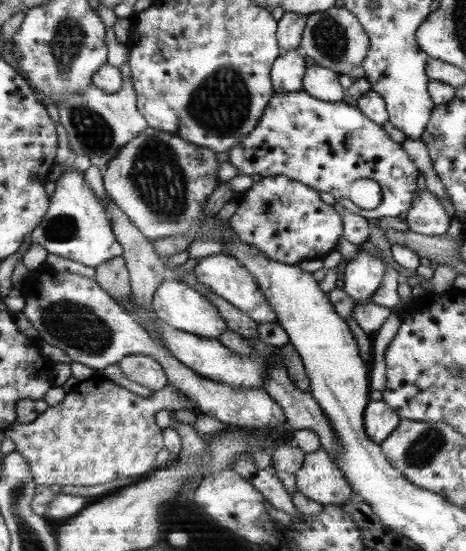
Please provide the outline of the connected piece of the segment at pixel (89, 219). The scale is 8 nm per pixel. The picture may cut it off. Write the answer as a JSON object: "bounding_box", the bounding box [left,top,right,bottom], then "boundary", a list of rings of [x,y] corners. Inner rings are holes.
{"bounding_box":[30,161,124,267],"boundary":[[[72,161],[66,165],[66,171],[60,175],[56,183],[49,212],[46,213],[41,225],[31,232],[30,246],[32,243],[37,243],[49,253],[60,255],[64,259],[72,259],[88,267],[96,267],[120,257],[124,247],[113,233],[112,221],[108,218],[107,210],[84,181],[84,173],[69,169],[71,164]]]}

